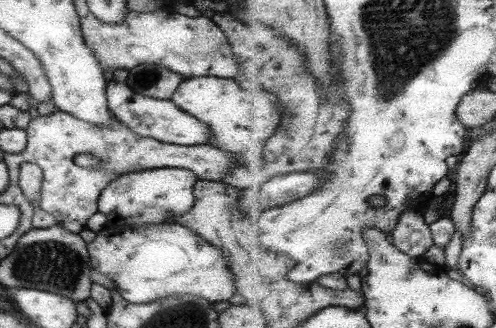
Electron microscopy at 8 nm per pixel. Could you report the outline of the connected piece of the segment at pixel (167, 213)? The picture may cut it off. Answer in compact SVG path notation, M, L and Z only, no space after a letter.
M169 167L129 171L108 180L97 200L97 211L105 216L116 215L120 224L150 225L170 224L176 216L182 215L194 203L193 185L197 177L188 170Z

